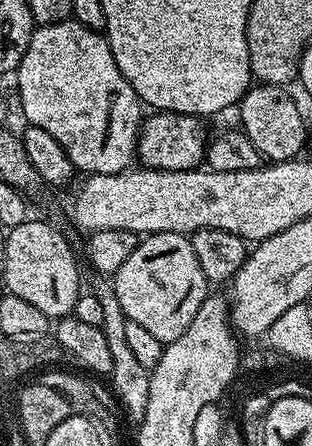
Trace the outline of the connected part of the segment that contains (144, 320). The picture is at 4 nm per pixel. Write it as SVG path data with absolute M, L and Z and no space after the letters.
M154 232L146 235L137 248L131 250L131 258L127 258L127 262L123 262L123 266L112 273L111 283L115 298L119 298L119 306L123 306L125 319L139 322L139 326L144 326L163 345L175 342L175 338L179 338L183 330L191 326L195 314L199 314L199 306L203 306L206 296L211 292L209 279L199 266L199 258L195 258L192 239L179 232Z

